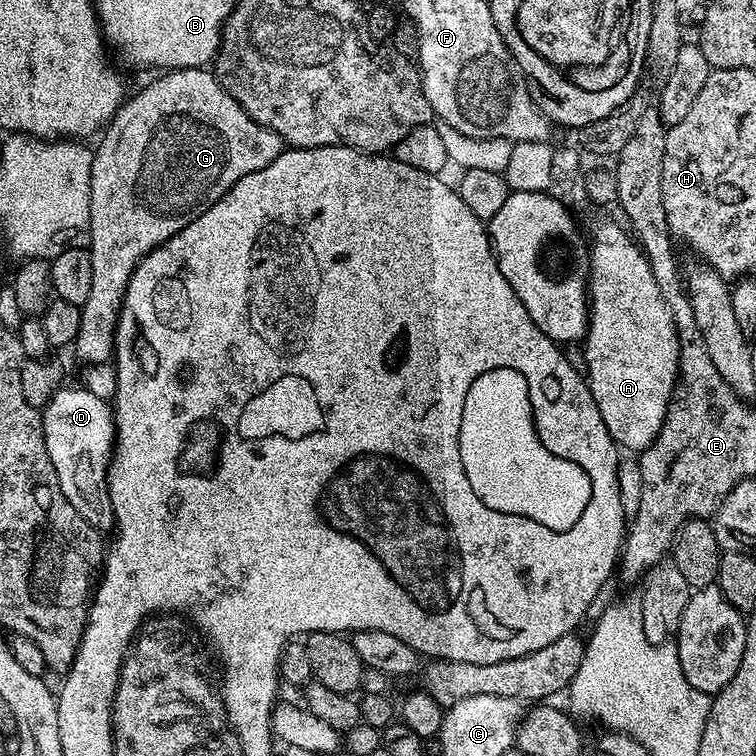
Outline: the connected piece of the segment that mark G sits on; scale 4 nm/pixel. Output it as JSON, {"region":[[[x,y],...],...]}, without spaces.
{"region":[[[207,67],[173,68],[157,76],[160,77],[150,81],[137,96],[132,97],[131,95],[120,105],[119,111],[112,117],[108,127],[103,129],[102,135],[99,137],[99,140],[101,139],[100,145],[95,145],[94,148],[92,169],[90,170],[90,238],[86,245],[90,254],[90,270],[94,270],[94,278],[92,278],[90,294],[86,297],[86,302],[80,305],[82,326],[78,326],[74,345],[77,358],[85,360],[85,365],[88,366],[107,364],[113,359],[116,351],[116,327],[124,305],[126,286],[130,282],[138,262],[142,262],[142,258],[146,258],[146,254],[150,254],[158,246],[162,246],[171,236],[178,234],[178,230],[190,226],[190,222],[194,222],[194,218],[198,218],[206,210],[210,210],[210,206],[214,206],[214,202],[218,202],[218,198],[222,198],[222,194],[231,190],[234,182],[246,178],[246,174],[254,174],[258,170],[270,166],[270,162],[274,162],[274,158],[278,158],[286,148],[281,136],[274,134],[274,130],[266,130],[266,126],[254,122],[254,118],[250,118],[250,114],[246,114],[246,110],[242,110],[242,106],[238,106],[236,99],[216,80],[215,71],[209,70]]]}

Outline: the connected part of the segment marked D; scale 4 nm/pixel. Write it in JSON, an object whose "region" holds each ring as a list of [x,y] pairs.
{"region":[[[62,386],[42,409],[46,454],[54,462],[54,474],[58,474],[58,486],[66,494],[66,502],[101,530],[111,529],[112,503],[108,497],[108,467],[114,459],[116,446],[116,418],[111,403],[82,386]]]}

